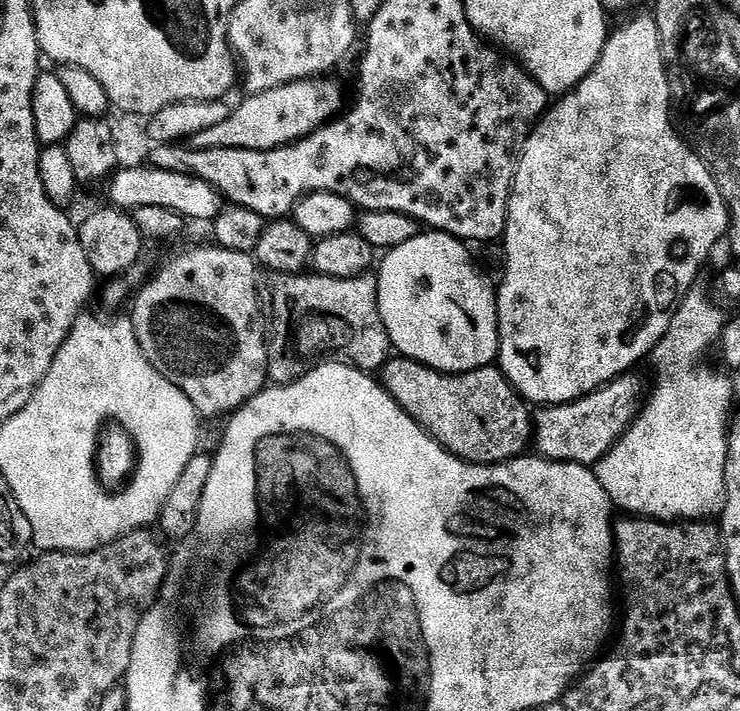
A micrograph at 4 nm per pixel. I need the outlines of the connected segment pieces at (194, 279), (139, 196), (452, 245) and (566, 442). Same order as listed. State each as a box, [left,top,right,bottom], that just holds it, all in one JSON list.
[[130,247,269,418],[107,166,225,222],[378,230,500,375],[534,374,646,466]]

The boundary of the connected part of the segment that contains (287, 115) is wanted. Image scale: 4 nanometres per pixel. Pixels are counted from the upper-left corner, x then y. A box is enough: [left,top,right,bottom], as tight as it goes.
[191,78,345,150]

